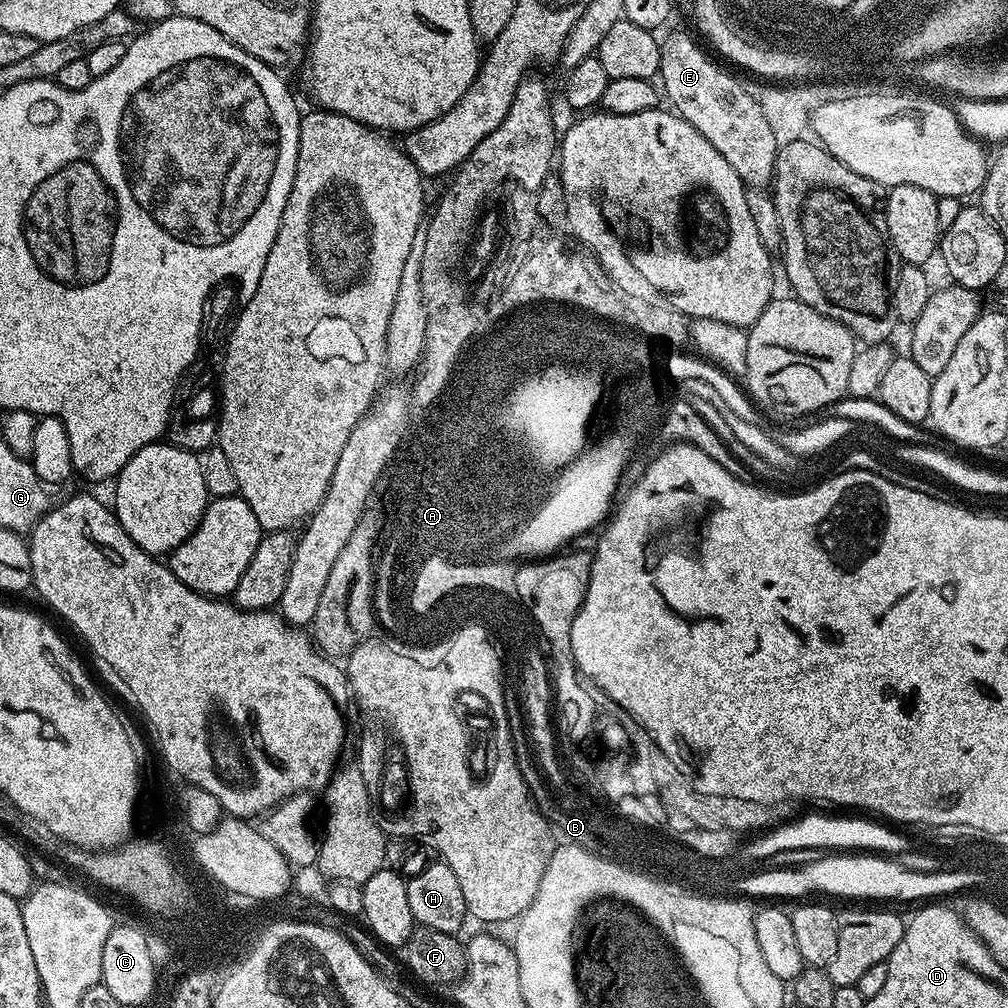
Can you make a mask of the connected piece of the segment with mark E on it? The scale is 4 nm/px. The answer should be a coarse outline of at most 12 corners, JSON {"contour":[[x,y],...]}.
{"contour":[[684,32],[661,41],[676,114],[747,187],[779,146],[745,83]]}

